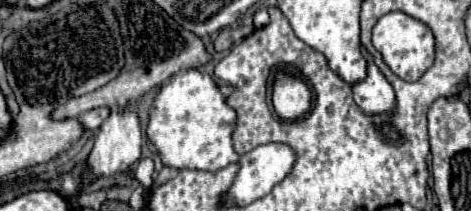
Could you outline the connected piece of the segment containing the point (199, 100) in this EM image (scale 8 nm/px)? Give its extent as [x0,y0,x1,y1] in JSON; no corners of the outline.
[146,68,240,172]

